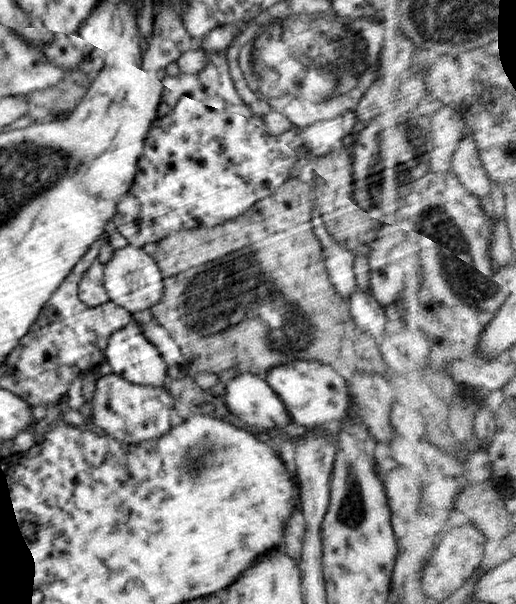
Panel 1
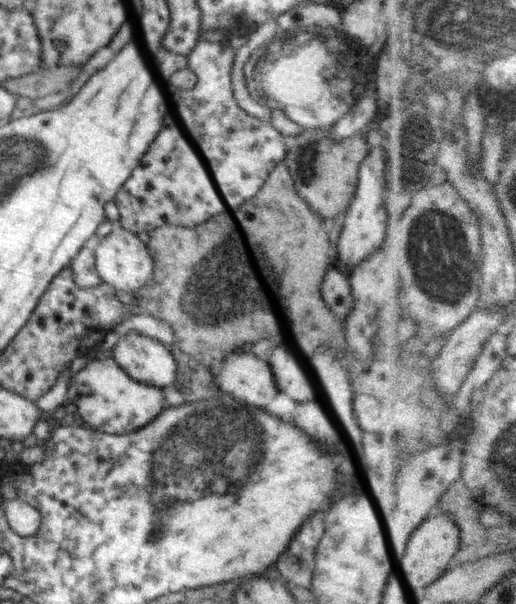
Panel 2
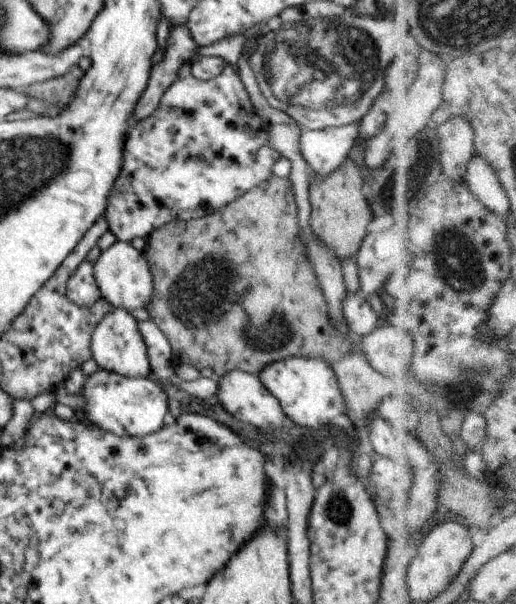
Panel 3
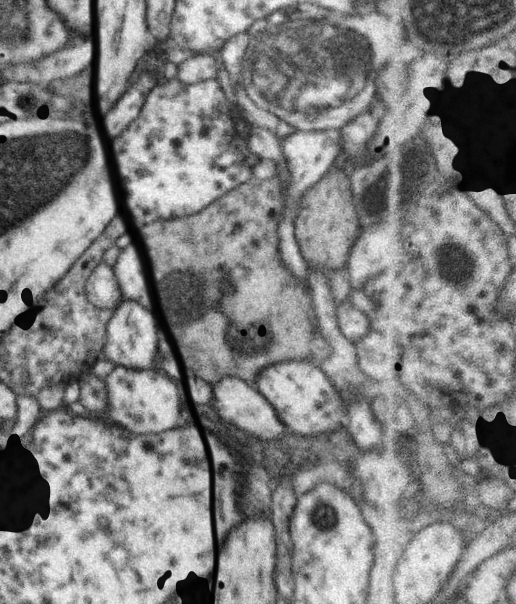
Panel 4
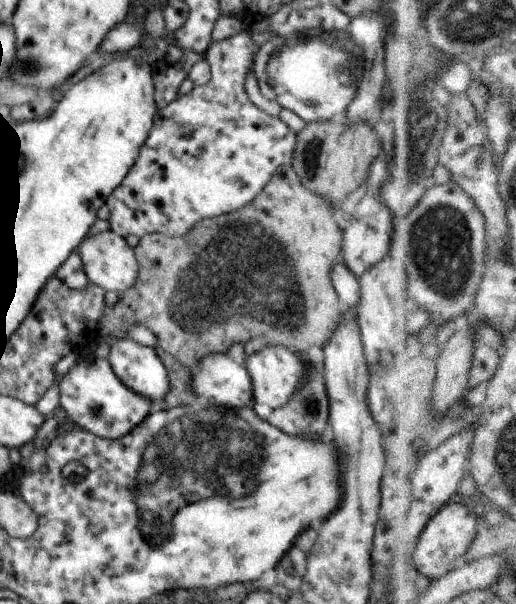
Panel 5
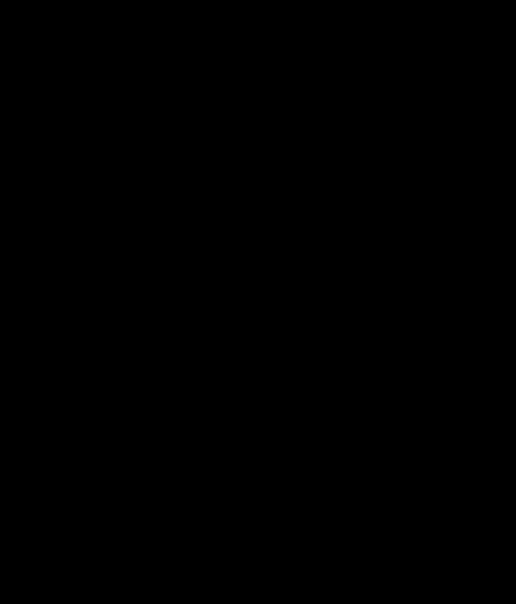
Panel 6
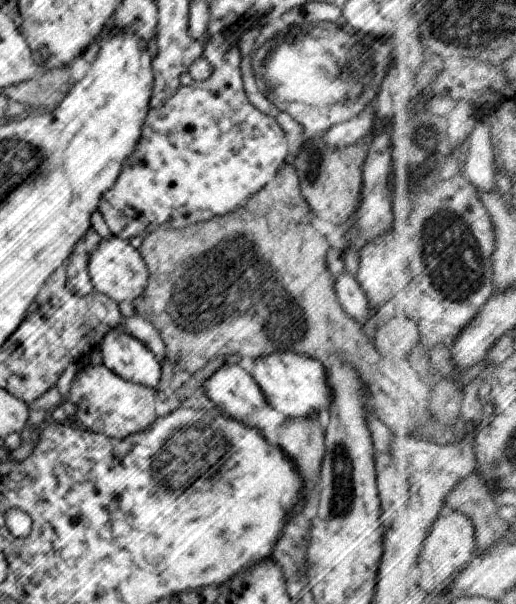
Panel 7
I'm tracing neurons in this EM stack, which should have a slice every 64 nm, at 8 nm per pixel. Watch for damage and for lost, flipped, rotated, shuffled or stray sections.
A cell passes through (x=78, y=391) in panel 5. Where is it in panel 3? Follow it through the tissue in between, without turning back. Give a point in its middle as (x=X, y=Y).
(x=130, y=407)

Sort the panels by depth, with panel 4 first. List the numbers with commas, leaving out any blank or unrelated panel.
4, 3, 1, 7, 2, 5

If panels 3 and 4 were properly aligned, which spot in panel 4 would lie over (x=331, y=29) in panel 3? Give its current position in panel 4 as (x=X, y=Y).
(x=322, y=31)

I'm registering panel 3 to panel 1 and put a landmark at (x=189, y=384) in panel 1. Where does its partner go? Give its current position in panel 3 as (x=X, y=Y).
(x=177, y=378)

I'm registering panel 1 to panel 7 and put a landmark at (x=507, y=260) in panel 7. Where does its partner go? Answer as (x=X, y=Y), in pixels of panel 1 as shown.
(x=495, y=254)

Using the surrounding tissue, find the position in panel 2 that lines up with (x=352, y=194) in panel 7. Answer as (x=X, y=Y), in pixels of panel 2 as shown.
(x=348, y=196)

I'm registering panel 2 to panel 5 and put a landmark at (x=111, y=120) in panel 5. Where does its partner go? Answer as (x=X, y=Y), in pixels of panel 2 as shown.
(x=128, y=112)

